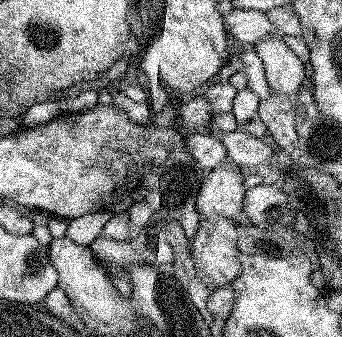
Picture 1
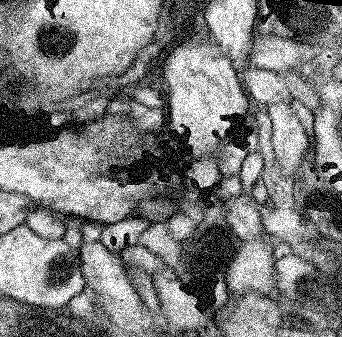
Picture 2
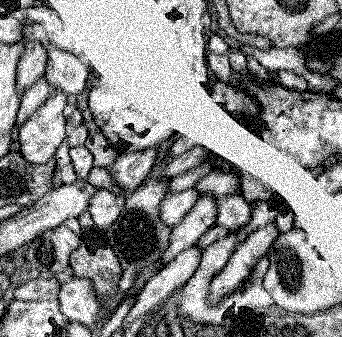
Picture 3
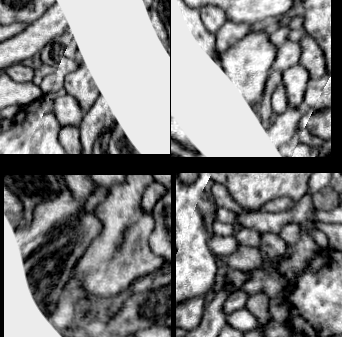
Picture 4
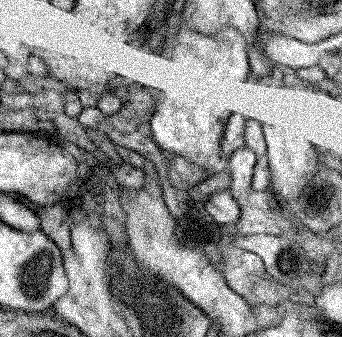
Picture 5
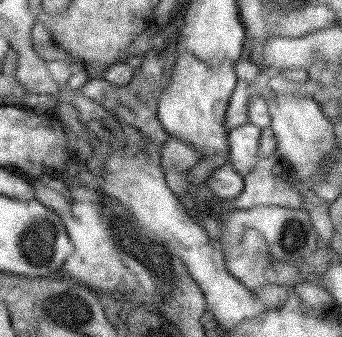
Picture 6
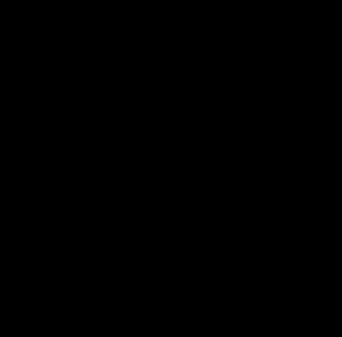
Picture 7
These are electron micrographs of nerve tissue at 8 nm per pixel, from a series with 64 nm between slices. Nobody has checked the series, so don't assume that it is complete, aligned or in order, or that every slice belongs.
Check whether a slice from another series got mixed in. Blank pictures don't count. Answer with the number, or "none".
none

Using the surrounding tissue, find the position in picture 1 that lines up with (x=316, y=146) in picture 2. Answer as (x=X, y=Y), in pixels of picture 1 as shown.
(x=315, y=78)

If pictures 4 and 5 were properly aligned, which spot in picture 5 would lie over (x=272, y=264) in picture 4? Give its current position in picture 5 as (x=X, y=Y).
(x=96, y=133)

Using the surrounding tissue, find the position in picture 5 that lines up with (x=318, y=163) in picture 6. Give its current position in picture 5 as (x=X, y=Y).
(x=310, y=198)

